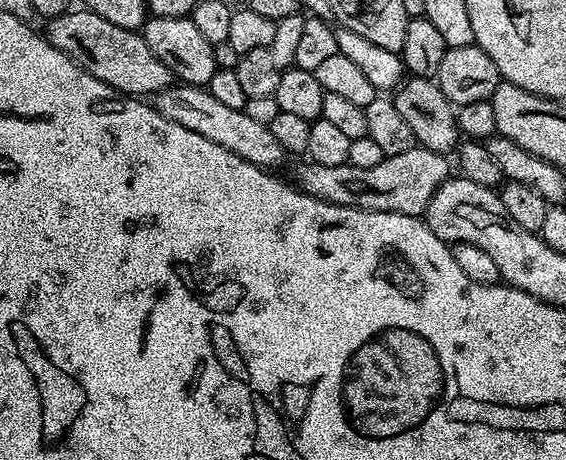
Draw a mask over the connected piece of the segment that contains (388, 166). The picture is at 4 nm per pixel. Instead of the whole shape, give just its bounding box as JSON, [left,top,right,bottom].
[296,145,451,217]

